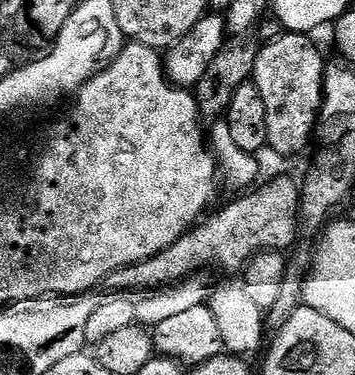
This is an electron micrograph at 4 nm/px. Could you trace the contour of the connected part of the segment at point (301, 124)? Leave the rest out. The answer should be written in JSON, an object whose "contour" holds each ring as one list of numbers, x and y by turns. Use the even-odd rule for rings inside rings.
{"contour":[[282,33,279,37,268,40,258,50,252,82,263,96,263,106,267,109,267,147,277,155,297,155,309,143,317,113,323,109,323,92,325,90,325,68,327,59,312,43,309,35]]}

